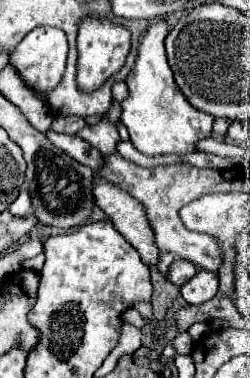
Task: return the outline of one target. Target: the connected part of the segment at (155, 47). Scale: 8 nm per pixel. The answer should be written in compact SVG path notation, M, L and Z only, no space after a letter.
M157 21L147 29L143 41L139 43L139 55L135 67L127 77L129 97L121 103L123 109L121 121L129 131L129 139L133 147L147 157L195 153L197 151L195 145L201 139L211 137L211 127L215 121L213 115L195 109L173 81L173 71L167 63L163 47L165 37L167 37L165 21Z

